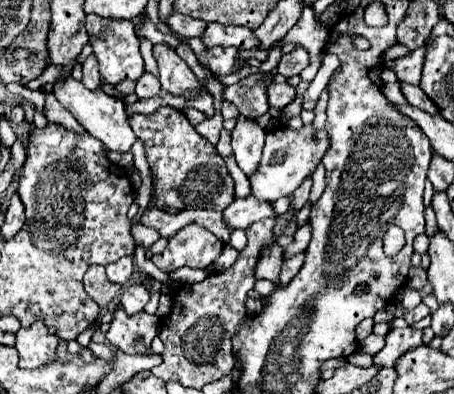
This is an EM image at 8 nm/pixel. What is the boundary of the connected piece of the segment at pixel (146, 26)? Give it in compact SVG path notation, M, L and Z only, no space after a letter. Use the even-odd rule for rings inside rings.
M139 16L132 18L131 21L135 26L135 32L139 40L142 38L148 39L153 46L155 44L171 44L173 48L177 48L177 44L179 44L179 40L175 38L175 36L170 34L162 34L157 30L156 26L151 22L148 17L144 19L140 19Z

